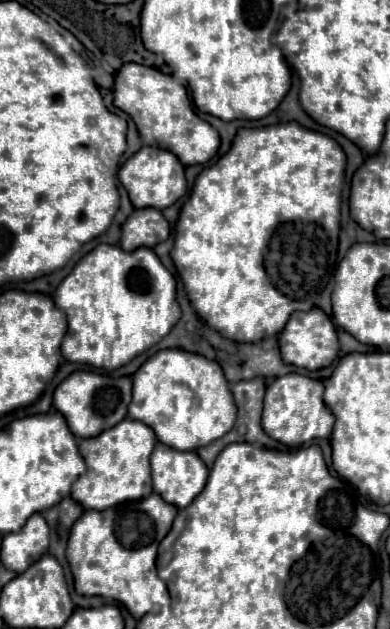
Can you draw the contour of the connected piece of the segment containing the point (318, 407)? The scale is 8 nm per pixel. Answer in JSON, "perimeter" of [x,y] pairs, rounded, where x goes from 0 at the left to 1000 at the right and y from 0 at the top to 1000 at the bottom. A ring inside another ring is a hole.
{"perimeter":[[[738,593],[728,599],[708,599],[682,615],[677,631],[677,657],[672,657],[672,682],[697,698],[738,707],[769,711],[800,698],[841,698],[856,679],[856,660],[836,650],[826,638],[831,612],[826,606],[795,603],[785,596]]]}

